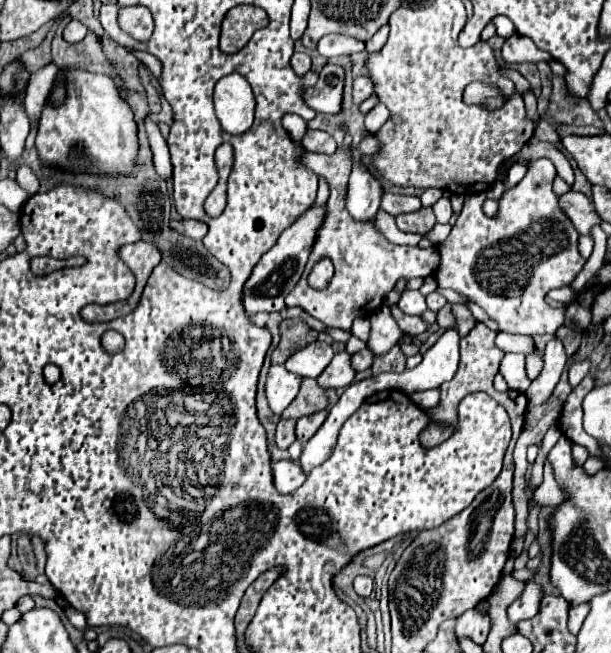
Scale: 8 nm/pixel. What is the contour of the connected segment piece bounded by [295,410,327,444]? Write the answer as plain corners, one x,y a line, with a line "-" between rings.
325,410
315,412
315,414
311,414
311,416
305,416
305,418
299,418
299,420
297,420
297,428
295,428
297,440
299,440
301,444
305,444
305,442
321,428
321,424
325,422
325,418
327,418
327,412
325,412

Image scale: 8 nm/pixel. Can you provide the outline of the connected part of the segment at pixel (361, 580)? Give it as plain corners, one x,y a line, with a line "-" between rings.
357,576
355,578
355,592
359,596
369,596
373,590
373,578
371,576

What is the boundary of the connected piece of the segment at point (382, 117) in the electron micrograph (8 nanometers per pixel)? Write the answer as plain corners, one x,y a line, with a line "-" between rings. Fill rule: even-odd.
377,104
377,106
365,116
365,128
375,134
375,132
387,122
387,118
389,118
389,110
387,110
383,104

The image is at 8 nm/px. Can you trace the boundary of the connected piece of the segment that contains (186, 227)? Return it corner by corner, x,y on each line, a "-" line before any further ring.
193,219
171,221
170,227
194,240
202,240
208,231
208,226
204,222

